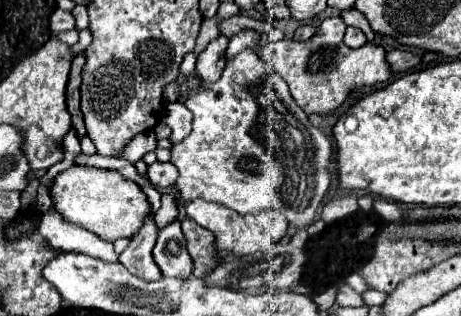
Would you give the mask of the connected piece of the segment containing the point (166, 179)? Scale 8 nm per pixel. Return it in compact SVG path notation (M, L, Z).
M154 162L148 166L148 178L152 184L156 184L160 188L168 188L176 182L178 172L172 162Z

